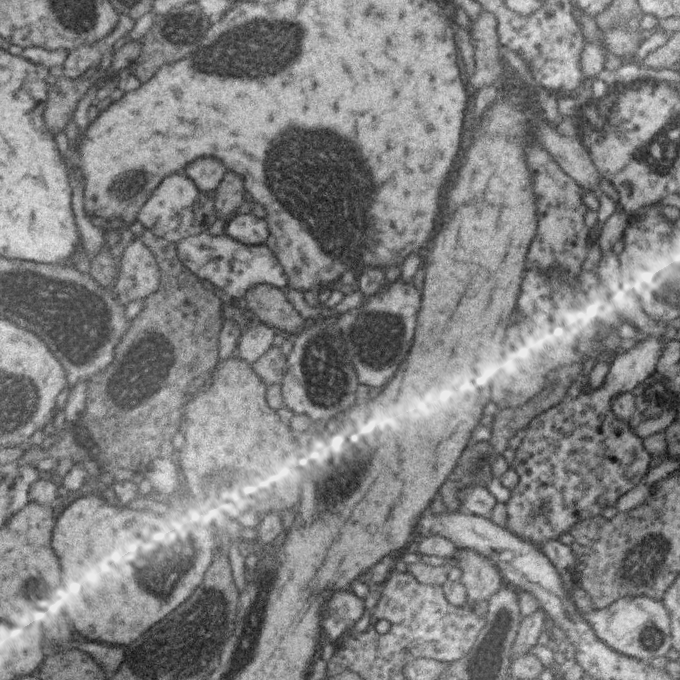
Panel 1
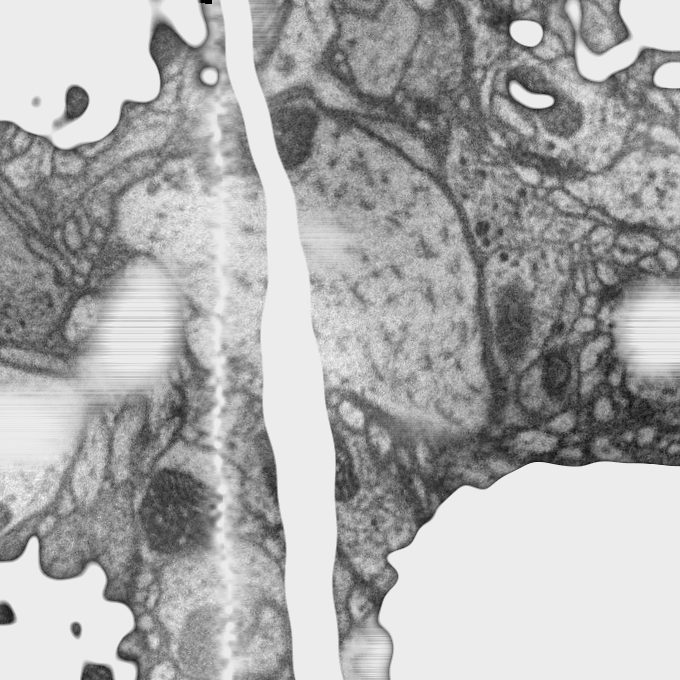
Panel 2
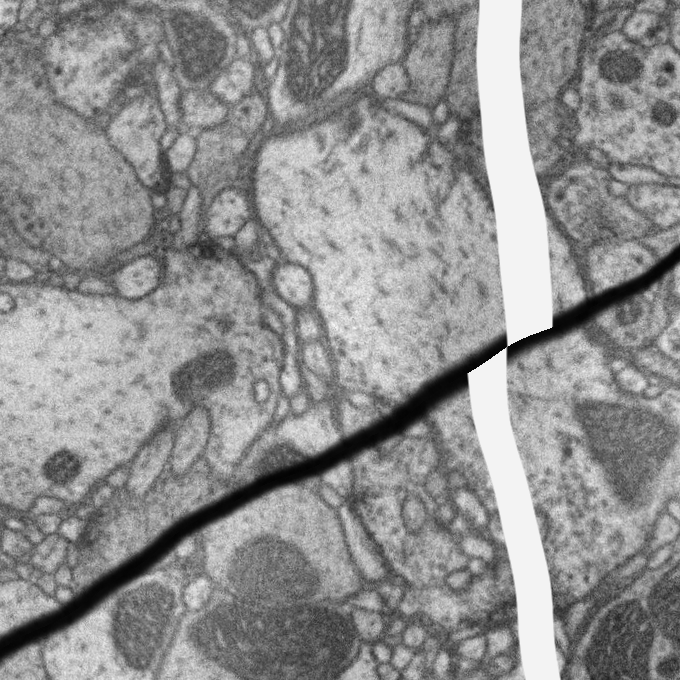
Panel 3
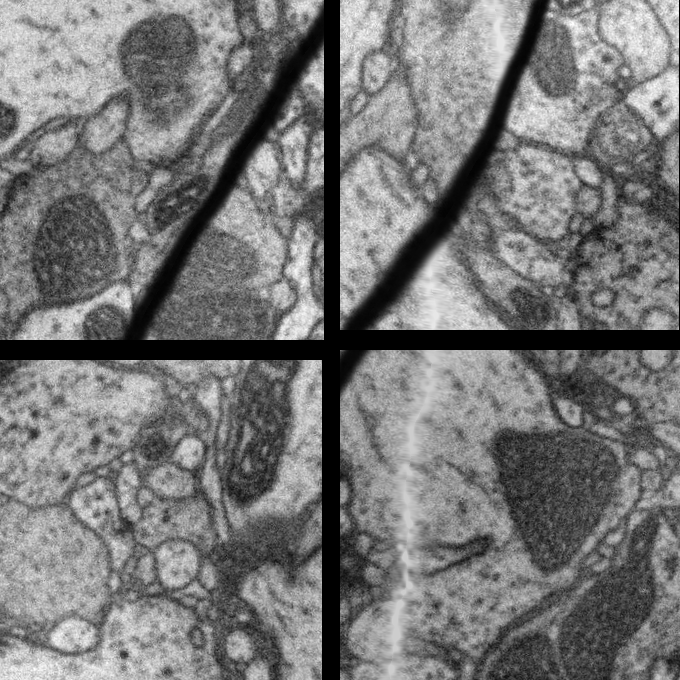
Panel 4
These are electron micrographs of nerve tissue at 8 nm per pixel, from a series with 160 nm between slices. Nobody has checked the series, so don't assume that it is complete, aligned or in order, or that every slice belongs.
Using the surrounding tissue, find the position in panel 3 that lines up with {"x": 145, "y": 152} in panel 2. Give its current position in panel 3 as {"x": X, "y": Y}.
{"x": 252, "y": 91}

